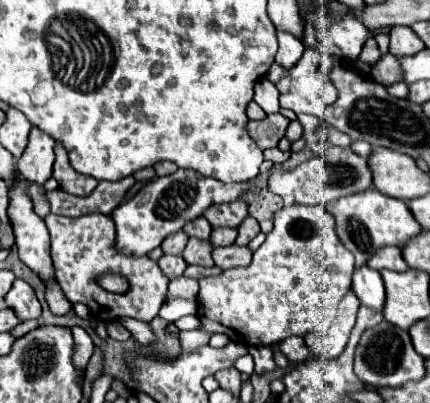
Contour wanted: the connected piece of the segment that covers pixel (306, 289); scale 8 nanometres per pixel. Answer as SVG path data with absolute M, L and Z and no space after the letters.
M293 205L283 207L275 213L275 227L267 235L265 243L253 253L251 265L243 269L225 269L215 277L199 279L199 295L197 295L197 317L201 325L193 331L181 333L183 351L195 351L209 343L213 333L223 333L231 341L247 345L247 347L269 347L281 343L285 337L297 335L305 337L311 331L321 331L319 327L327 327L335 315L337 305L351 289L351 275L355 271L353 255L341 245L335 233L335 219L323 207L309 205Z

